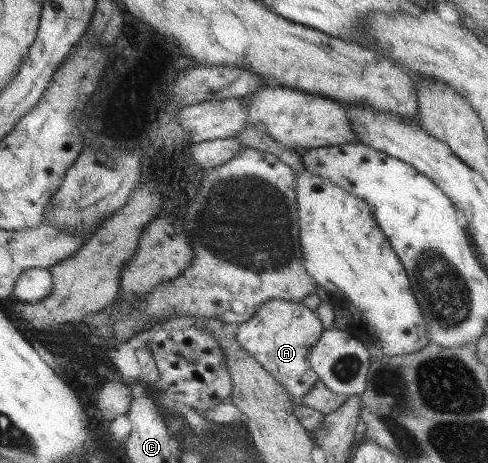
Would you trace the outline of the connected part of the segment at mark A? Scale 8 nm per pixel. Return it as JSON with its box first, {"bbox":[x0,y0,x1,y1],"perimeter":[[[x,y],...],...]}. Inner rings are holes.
{"bbox":[236,299,324,404],"perimeter":[[[285,299],[265,301],[246,323],[238,324],[236,341],[260,364],[298,404],[319,380],[307,355],[318,343],[324,325],[316,310],[302,302]]]}

